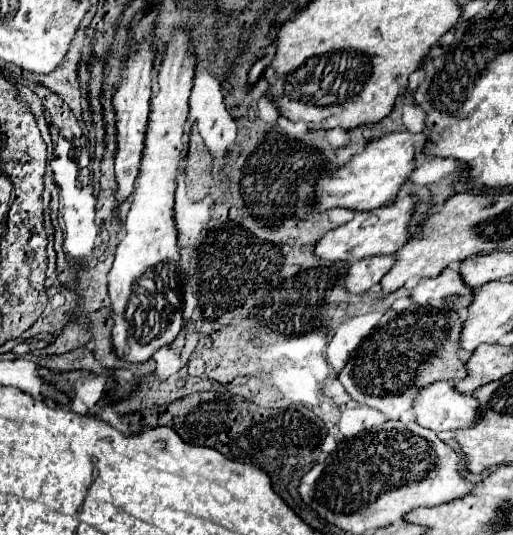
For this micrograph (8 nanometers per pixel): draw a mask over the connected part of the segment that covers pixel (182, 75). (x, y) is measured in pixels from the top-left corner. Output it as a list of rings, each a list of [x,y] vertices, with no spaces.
[[[182,28],[172,32],[172,40],[166,46],[166,56],[158,66],[158,92],[152,98],[150,108],[150,120],[144,136],[144,152],[140,162],[140,176],[138,186],[134,192],[134,200],[130,206],[130,212],[124,220],[124,238],[120,240],[116,248],[114,266],[108,272],[108,296],[112,300],[112,348],[118,358],[130,362],[130,364],[142,364],[148,362],[154,352],[160,348],[172,344],[176,336],[182,330],[182,312],[184,312],[184,286],[186,276],[178,252],[178,230],[174,222],[174,192],[176,192],[176,172],[180,164],[180,154],[184,150],[184,124],[188,118],[188,98],[192,92],[192,80],[194,80],[194,68],[196,68],[196,54],[190,44],[190,34]]]

